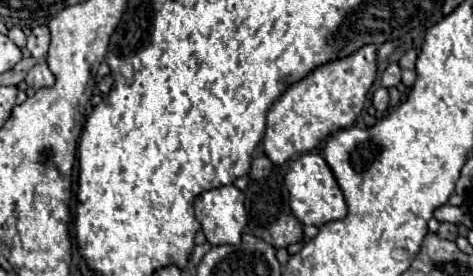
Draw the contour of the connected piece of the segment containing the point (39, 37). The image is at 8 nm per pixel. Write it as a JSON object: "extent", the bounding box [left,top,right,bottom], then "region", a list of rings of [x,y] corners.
{"extent":[27,25,49,59],"region":[[[35,25],[31,29],[31,35],[27,37],[29,53],[37,59],[45,59],[47,47],[49,47],[49,29],[47,29],[47,25]]]}

